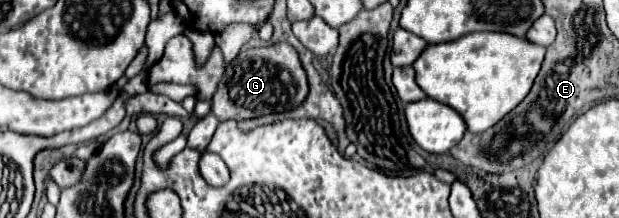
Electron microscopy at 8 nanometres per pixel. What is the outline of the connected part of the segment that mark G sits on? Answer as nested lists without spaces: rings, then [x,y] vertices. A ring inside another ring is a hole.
[[[288,42],[240,52],[224,70],[212,98],[212,114],[220,120],[250,120],[266,114],[282,114],[298,108],[308,98],[308,78],[300,64],[298,52]]]

